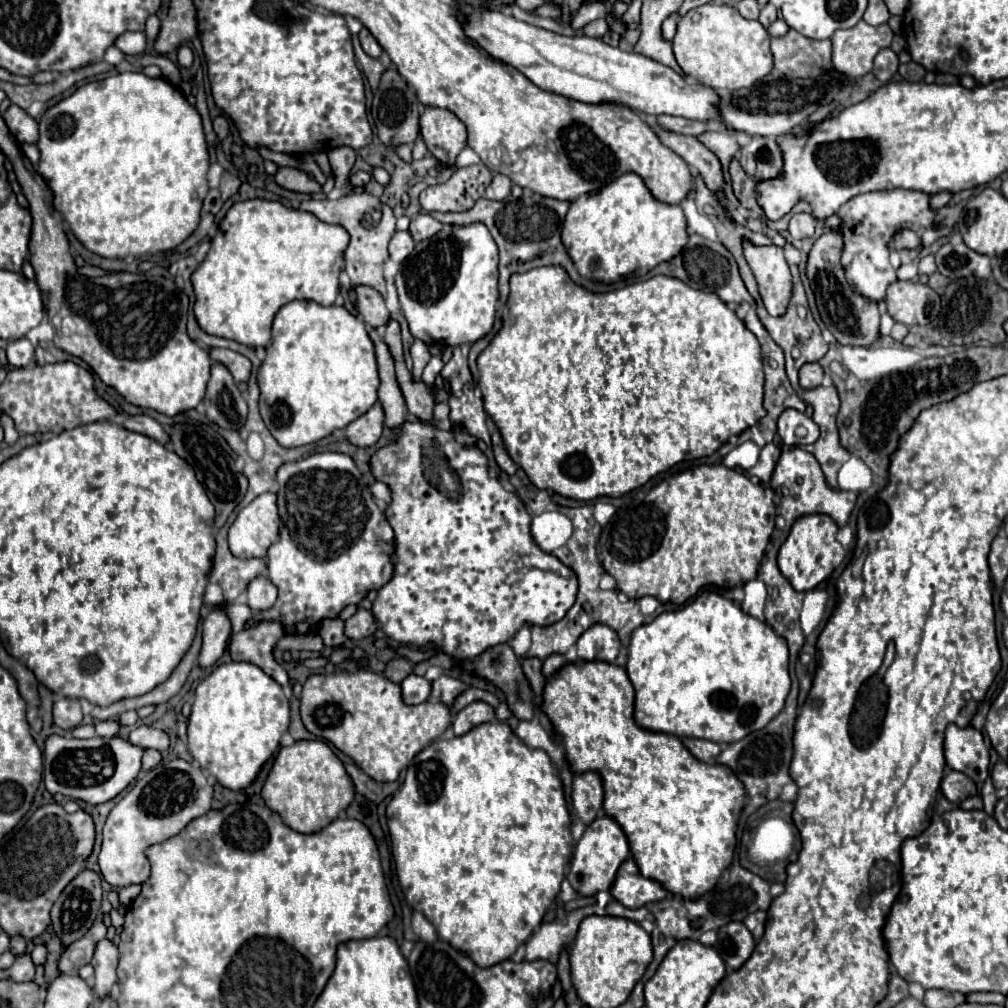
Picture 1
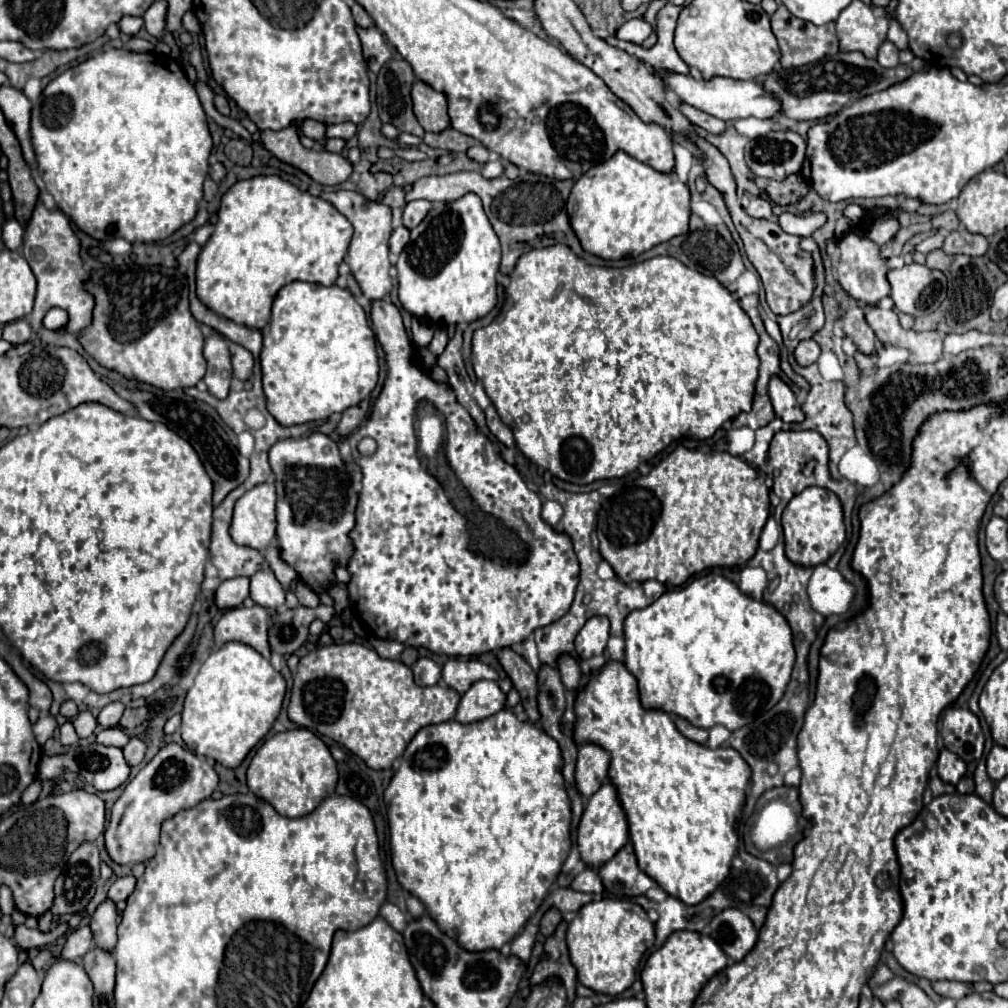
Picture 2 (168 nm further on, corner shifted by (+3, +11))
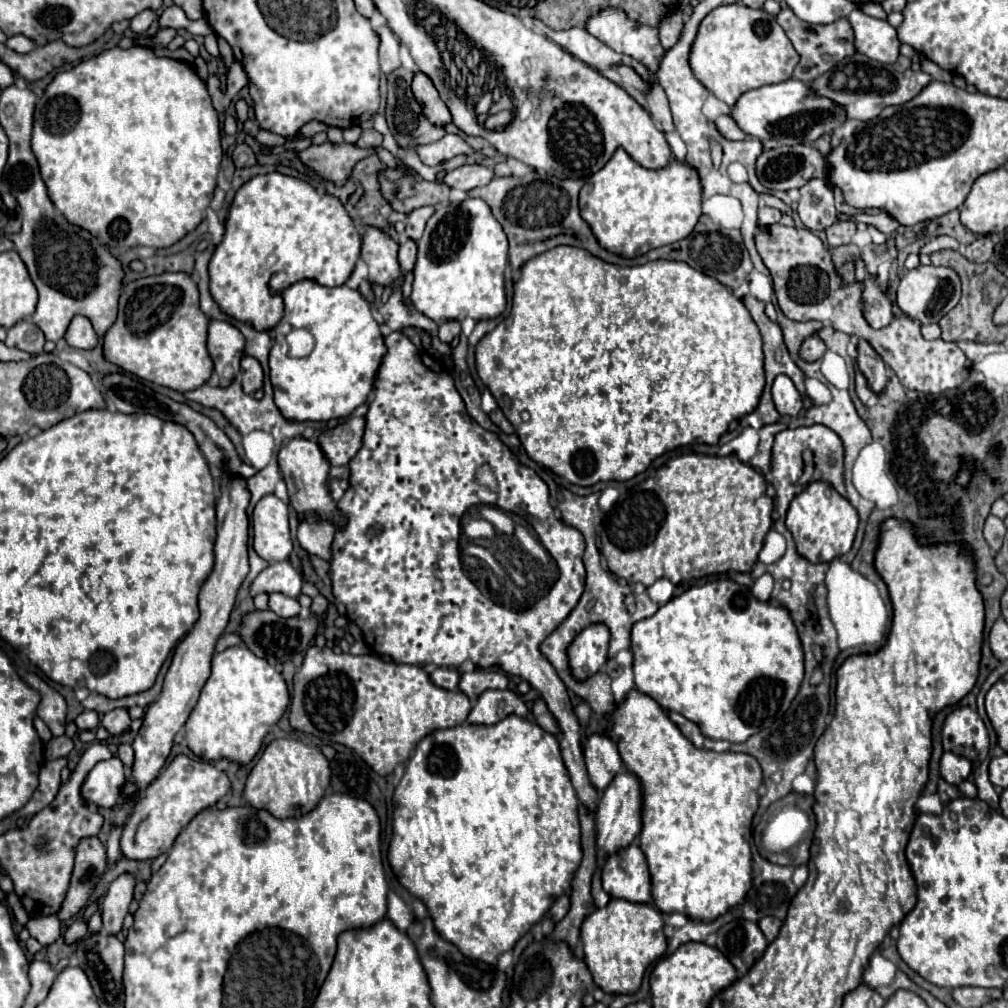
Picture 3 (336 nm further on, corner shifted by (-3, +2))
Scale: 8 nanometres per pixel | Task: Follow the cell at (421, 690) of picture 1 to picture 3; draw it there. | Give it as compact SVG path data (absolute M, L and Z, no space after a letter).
M436 668L436 670L430 674L430 680L432 680L434 686L438 686L438 688L456 690L456 688L458 688L458 680L460 680L460 674L458 674L456 670L450 670L450 668Z

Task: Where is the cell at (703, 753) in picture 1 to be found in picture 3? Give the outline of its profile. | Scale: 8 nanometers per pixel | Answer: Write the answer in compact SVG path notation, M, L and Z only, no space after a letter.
M668 712L668 716L670 716L670 720L682 730L682 734L684 734L696 748L702 748L702 746L704 746L704 736L702 736L700 728L698 728L694 722L686 720L686 718L684 718L682 714L678 714L678 712Z

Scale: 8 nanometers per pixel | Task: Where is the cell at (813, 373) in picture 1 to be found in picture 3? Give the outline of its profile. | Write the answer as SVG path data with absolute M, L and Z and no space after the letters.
M818 334L806 338L804 344L802 344L802 348L800 348L800 356L802 356L802 360L806 360L806 362L816 362L816 360L820 360L820 358L824 356L824 352L826 352L826 346L824 346L824 342L820 340Z

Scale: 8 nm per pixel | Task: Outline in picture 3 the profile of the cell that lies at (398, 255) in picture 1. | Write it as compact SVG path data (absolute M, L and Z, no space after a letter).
M406 240L404 244L400 244L398 250L398 264L402 266L402 270L412 270L416 262L416 242L414 240Z

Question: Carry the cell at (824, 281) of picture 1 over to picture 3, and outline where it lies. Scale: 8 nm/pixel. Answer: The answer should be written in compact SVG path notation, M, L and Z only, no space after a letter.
M864 338L858 340L858 368L862 370L862 374L866 376L870 388L874 392L882 392L886 382L888 382L888 376L886 376L886 364L884 360L880 358L880 354L876 354L876 350L870 346L870 342L866 342Z

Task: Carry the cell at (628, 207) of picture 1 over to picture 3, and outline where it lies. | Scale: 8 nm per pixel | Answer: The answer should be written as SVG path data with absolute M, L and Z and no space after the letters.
M618 148L612 160L582 186L580 216L592 226L592 234L604 250L636 258L648 250L688 238L702 214L700 194L698 174L688 164L674 160L662 170L646 170Z

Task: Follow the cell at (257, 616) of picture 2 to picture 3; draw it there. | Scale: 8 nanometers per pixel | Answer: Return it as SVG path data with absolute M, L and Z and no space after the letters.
M234 630L234 632L228 632L228 634L220 636L220 640L216 642L216 652L220 652L220 650L226 650L228 646L238 646L238 644L242 644L240 632L238 632L238 630Z

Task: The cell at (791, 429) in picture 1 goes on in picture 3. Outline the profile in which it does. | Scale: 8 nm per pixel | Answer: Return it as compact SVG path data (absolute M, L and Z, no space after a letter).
M780 374L772 384L772 400L782 416L798 416L802 410L800 392L796 390L794 382L784 374Z

